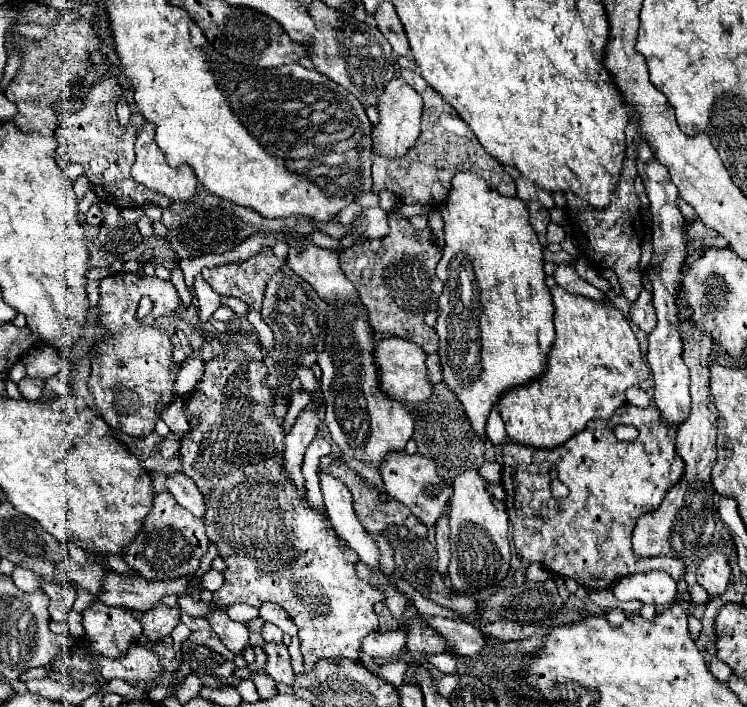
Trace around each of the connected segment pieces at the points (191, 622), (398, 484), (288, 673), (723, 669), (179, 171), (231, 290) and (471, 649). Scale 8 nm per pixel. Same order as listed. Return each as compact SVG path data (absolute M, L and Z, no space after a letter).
M184 611L180 613L180 620L184 623L192 632L196 630L210 629L210 626L206 618L193 618Z
M393 452L383 460L379 466L385 492L389 498L405 504L413 514L431 514L431 522L435 524L439 516L445 512L445 504L451 496L449 486L443 482L443 478L435 470L435 462L431 458L423 458L419 454L407 454L407 452Z
M263 644L263 652L267 656L263 664L263 672L273 678L275 682L293 684L293 670L291 670L291 656L287 646L275 646L275 644Z
M709 652L709 656L711 656L711 660L709 660L709 670L715 674L715 680L727 684L729 678L731 678L731 668L727 668L727 664L723 664L723 662L715 656L715 652Z
M143 124L141 132L137 134L137 142L135 142L135 162L131 166L131 176L139 182L145 184L151 190L157 190L165 196L169 196L173 202L189 202L195 196L195 188L197 188L197 178L195 172L191 170L191 166L179 166L179 168L171 168L165 158L163 152L157 148L155 144L155 126L153 124Z
M263 248L259 254L255 254L253 258L245 260L243 264L227 264L227 266L217 266L217 268L203 268L201 276L205 278L205 282L219 294L219 296L235 296L241 298L247 306L261 310L263 304L263 294L265 294L265 286L271 280L271 276L281 268L281 260L275 258L271 248Z
M431 616L427 624L445 638L449 650L457 656L479 656L481 652L489 650L485 636L469 622L461 622L461 618L441 618Z

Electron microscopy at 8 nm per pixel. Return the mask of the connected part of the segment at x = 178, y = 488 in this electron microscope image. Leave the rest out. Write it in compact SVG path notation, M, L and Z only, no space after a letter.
M181 472L167 474L165 486L167 486L167 490L173 494L173 498L175 498L185 510L189 510L189 512L191 512L193 516L197 516L197 518L203 518L203 514L205 514L203 496L201 496L199 488L197 488L187 476L183 476Z

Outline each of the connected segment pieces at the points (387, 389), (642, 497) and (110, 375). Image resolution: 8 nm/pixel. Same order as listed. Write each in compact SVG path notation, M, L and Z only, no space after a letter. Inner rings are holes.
M403 338L379 340L377 348L375 348L375 358L379 364L381 390L385 394L389 394L393 400L399 400L405 404L405 402L421 402L431 396L433 384L429 382L429 374L427 374L427 366L425 366L427 354L423 350L419 350L419 346L415 346Z
M623 404L623 408L617 408L613 418L611 420L593 420L591 424L587 424L587 428L583 432L579 432L577 436L573 436L571 440L567 440L567 444L555 448L555 450L545 450L545 448L523 448L523 444L503 444L503 472L501 472L501 484L505 488L505 506L507 506L507 512L509 512L509 520L513 524L513 544L515 544L515 550L521 558L529 560L529 562L539 562L543 568L551 570L553 574L557 576L563 576L563 578L573 578L577 580L583 588L587 590L607 590L615 584L615 578L621 578L625 574L629 574L629 562L637 562L637 556L631 548L631 532L635 528L635 520L637 516L645 514L645 512L651 512L655 508L659 508L665 492L675 484L679 482L681 474L683 474L683 460L675 454L675 432L677 432L677 426L667 426L665 422L661 422L661 416L659 416L659 410L655 406L649 406L649 408L637 408L633 404ZM619 424L629 424L629 426L635 426L639 430L639 436L635 442L619 442L613 434L615 426ZM553 464L557 466L557 478L569 488L569 496L567 498L553 498L551 494L551 466Z
M117 272L99 282L99 314L97 328L101 336L95 340L95 354L91 358L89 390L95 396L95 404L103 420L129 436L147 436L155 428L155 420L163 408L173 400L175 374L171 370L171 340L169 334L157 324L157 318L173 312L179 306L179 294L173 282L157 276L139 276L129 272ZM143 296L153 300L153 312L145 322L133 322L137 304Z

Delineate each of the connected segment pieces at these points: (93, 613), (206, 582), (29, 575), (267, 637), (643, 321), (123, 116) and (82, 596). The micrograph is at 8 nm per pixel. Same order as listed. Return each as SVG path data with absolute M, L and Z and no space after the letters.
M99 600L83 612L83 626L85 626L85 636L91 642L91 648L95 652L101 652L103 656L109 656L109 658L123 656L127 652L129 644L135 642L137 636L141 634L141 622L137 618L133 618L129 608L105 606Z
M211 568L209 572L205 572L205 574L201 576L201 584L199 584L199 592L203 592L203 590L215 592L215 590L219 590L221 586L223 586L223 574Z
M15 566L15 570L11 572L11 580L15 582L17 588L21 588L23 592L35 592L39 590L39 582L41 582L41 576L33 574L31 570L25 570L25 568L19 568Z
M265 622L263 630L261 630L261 636L263 636L265 642L283 642L281 628L277 628L275 624L269 624L269 622Z
M643 288L637 302L633 304L631 308L631 322L637 324L645 334L651 334L651 330L655 328L657 324L657 318L655 318L655 308L653 308L653 294L649 288Z
M123 92L119 96L119 104L117 104L117 116L119 116L119 124L121 126L129 124L129 118L131 118L131 112L133 112L131 108L133 108L131 100L127 100L127 92Z
M77 588L77 600L75 600L75 606L73 610L75 612L83 612L87 606L91 606L95 602L95 596L91 596L91 592L83 592L81 588Z

